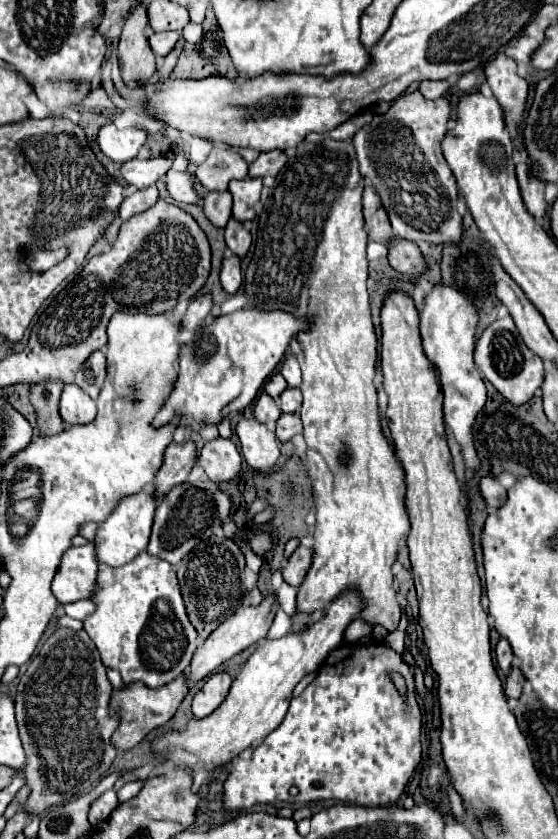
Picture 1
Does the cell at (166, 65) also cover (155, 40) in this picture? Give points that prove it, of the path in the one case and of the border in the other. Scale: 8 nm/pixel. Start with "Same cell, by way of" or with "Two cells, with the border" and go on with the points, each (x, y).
Two cells, with the border (157, 59), (166, 57), (175, 48), (176, 44), (182, 36)

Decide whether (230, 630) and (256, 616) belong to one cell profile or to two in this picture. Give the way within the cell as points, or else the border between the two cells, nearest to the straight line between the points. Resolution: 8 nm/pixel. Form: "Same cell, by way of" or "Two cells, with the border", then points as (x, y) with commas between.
Same cell, by way of (242, 621)

